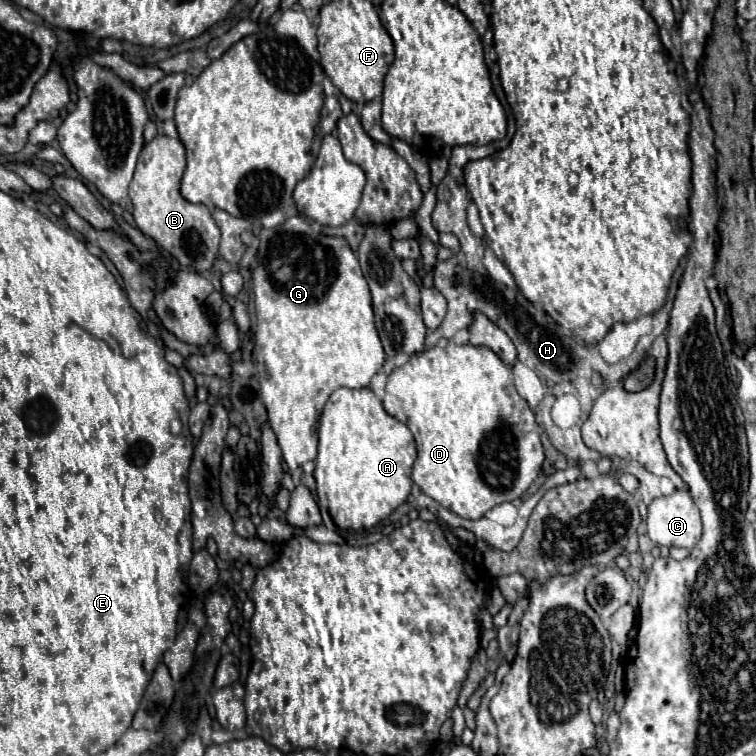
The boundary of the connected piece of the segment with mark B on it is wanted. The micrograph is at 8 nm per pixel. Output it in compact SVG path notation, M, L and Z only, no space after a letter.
M157 135L139 155L135 177L129 187L133 201L135 225L149 235L159 247L169 251L181 267L205 273L211 269L219 253L219 227L205 205L189 203L179 193L179 183L185 171L185 149L179 139Z

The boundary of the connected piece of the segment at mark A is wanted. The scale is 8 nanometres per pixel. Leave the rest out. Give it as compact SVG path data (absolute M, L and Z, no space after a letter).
M363 387L363 389L337 389L331 393L329 401L325 403L325 409L321 413L319 420L319 427L317 430L318 433L318 453L317 459L315 459L315 471L314 478L316 481L316 494L317 494L317 503L321 512L323 525L332 530L342 537L352 537L359 531L365 529L365 531L373 531L377 525L388 520L393 509L397 509L403 501L407 501L409 493L411 493L411 465L417 457L417 451L415 451L415 439L413 439L413 433L409 431L409 427L401 421L397 421L395 417L391 417L385 409L383 409L383 403L381 399L369 389L369 387Z

